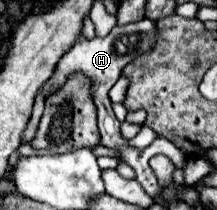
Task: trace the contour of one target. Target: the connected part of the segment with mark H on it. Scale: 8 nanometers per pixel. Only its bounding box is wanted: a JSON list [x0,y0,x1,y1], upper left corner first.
[41,20,185,186]

